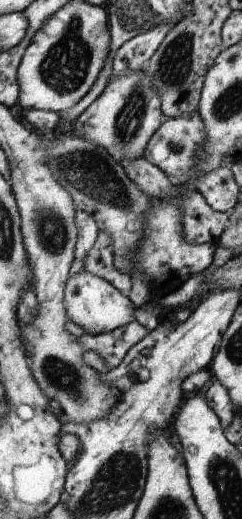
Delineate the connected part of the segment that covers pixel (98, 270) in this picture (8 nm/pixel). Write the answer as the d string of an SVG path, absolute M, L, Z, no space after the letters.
M99 231L96 242L86 257L84 270L102 277L112 283L123 296L129 297L133 285L131 276L115 267L111 238L107 232Z

